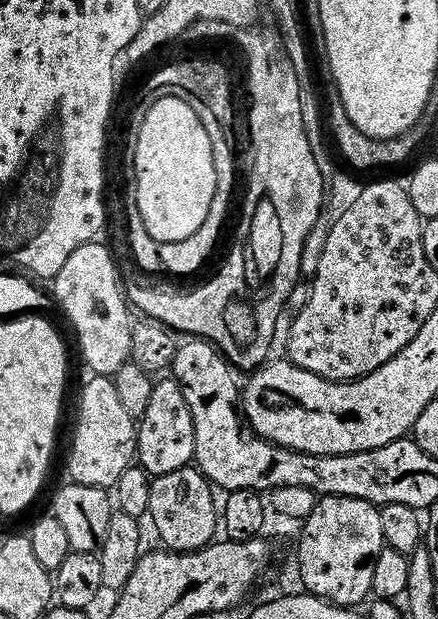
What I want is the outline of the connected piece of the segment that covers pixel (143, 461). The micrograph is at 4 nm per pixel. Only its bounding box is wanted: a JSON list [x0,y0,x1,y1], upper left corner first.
[136,381,195,478]

